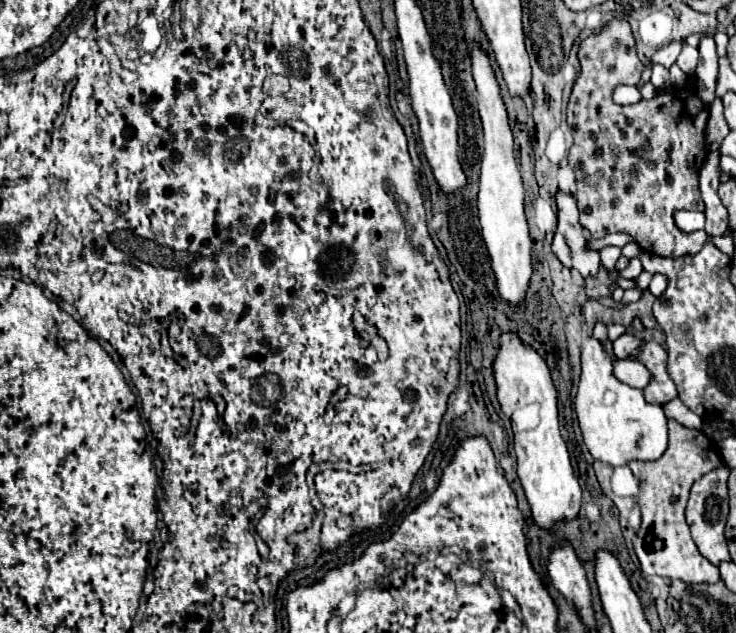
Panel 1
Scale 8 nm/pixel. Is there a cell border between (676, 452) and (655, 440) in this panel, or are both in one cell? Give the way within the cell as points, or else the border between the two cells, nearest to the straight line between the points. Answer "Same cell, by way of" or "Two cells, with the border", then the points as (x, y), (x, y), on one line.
Two cells, with the border (629, 465), (631, 463), (631, 460), (651, 461), (658, 460), (659, 458), (661, 458), (661, 456), (663, 456), (668, 446), (669, 420)

